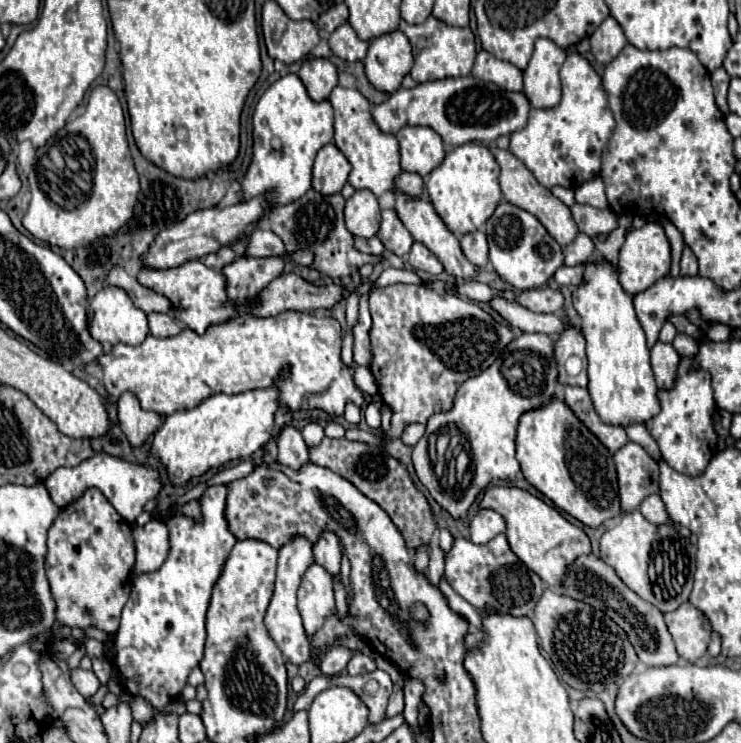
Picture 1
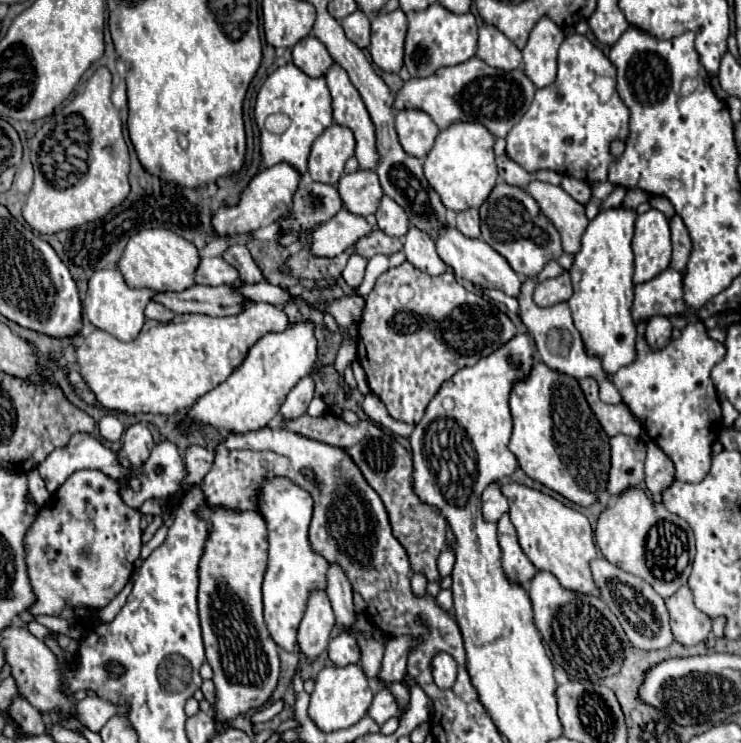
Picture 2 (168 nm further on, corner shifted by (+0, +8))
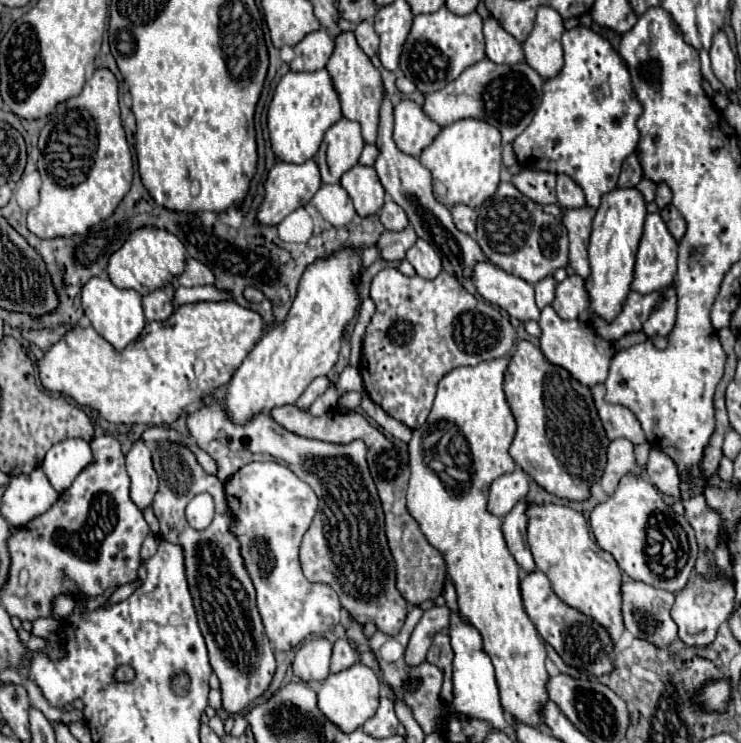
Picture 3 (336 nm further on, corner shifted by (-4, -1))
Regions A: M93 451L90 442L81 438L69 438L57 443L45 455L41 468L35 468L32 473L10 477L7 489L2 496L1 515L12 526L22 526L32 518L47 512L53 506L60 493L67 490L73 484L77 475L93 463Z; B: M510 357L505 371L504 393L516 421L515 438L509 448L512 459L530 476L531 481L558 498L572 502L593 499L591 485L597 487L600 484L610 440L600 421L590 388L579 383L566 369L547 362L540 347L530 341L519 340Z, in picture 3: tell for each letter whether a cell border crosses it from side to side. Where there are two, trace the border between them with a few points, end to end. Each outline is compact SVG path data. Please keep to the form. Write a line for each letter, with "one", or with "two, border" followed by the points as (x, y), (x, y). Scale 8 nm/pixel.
A: two, border (41, 468), (48, 482), (59, 493)
B: one

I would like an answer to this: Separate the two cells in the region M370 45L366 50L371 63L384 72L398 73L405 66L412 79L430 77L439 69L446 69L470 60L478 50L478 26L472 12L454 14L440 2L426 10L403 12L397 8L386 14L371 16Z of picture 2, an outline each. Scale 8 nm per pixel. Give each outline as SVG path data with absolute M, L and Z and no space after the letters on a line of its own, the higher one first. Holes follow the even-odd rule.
M440 2L426 10L406 13L408 28L404 42L404 66L412 79L430 77L439 69L446 69L470 60L478 50L478 26L472 12L454 14Z
M397 8L371 16L370 45L366 50L371 63L384 72L398 73L404 66L404 42L408 28L406 13Z

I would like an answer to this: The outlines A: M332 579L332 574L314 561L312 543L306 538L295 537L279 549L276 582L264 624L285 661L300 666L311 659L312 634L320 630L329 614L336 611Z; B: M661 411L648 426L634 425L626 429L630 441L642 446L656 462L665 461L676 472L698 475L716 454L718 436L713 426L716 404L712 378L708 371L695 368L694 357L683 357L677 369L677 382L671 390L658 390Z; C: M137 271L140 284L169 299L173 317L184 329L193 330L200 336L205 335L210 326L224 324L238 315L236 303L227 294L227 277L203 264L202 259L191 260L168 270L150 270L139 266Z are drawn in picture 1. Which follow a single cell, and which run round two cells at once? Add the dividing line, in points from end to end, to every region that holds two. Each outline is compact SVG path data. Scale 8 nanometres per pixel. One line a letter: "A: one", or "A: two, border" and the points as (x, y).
A: two, border (313, 560), (305, 569), (297, 588), (297, 609), (304, 632), (309, 639)
B: two, border (646, 427), (658, 447), (662, 460)
C: one

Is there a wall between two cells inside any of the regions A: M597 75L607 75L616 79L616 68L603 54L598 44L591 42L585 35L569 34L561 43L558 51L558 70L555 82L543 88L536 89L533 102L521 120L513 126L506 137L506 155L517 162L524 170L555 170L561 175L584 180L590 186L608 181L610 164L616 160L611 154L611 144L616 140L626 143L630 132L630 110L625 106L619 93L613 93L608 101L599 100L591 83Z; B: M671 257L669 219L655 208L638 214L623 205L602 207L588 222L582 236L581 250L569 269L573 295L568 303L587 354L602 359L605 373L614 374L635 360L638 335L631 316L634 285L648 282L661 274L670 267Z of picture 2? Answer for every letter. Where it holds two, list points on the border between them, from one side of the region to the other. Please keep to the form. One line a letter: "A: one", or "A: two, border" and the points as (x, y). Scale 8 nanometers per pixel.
A: one
B: two, border (638, 214), (631, 240), (633, 252), (633, 273), (631, 279), (634, 284)

